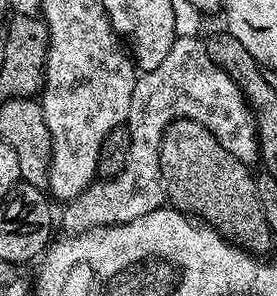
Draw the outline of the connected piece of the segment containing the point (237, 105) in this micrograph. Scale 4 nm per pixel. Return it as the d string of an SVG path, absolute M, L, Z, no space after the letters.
M177 37L176 43L170 48L166 60L158 64L158 68L145 70L137 77L134 84L134 96L130 96L130 112L126 123L130 132L130 152L126 156L126 164L117 172L114 178L93 180L78 197L63 207L65 231L79 232L81 230L93 230L97 226L112 226L122 222L133 222L135 216L145 210L151 210L160 202L162 185L157 173L157 159L160 156L160 145L164 129L171 122L177 122L179 118L194 120L206 127L233 156L238 160L249 164L255 163L260 157L260 139L256 137L256 116L252 107L244 98L235 80L222 68L218 68L210 60L203 41L199 37Z

